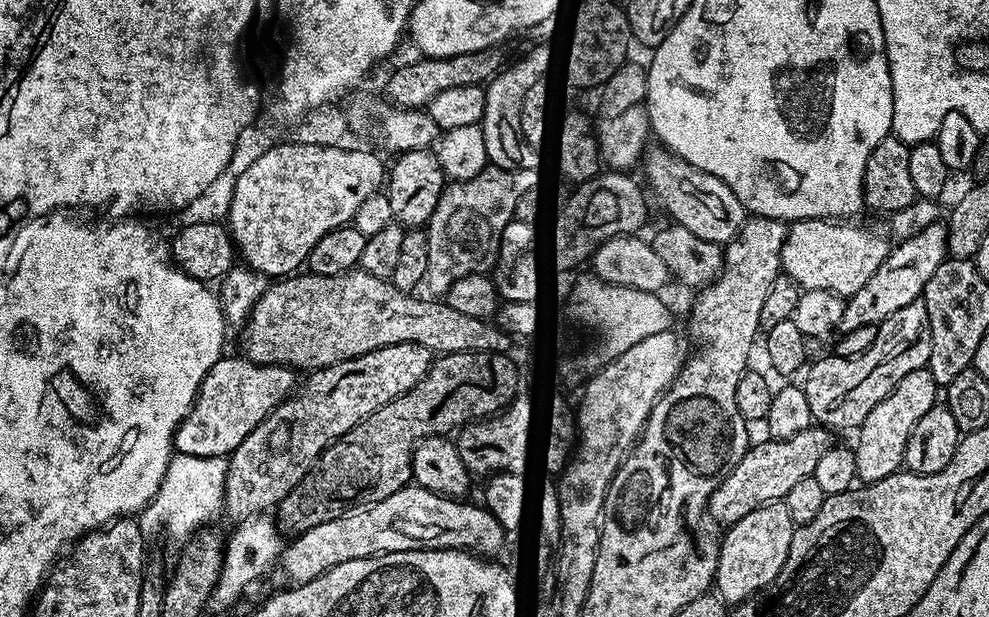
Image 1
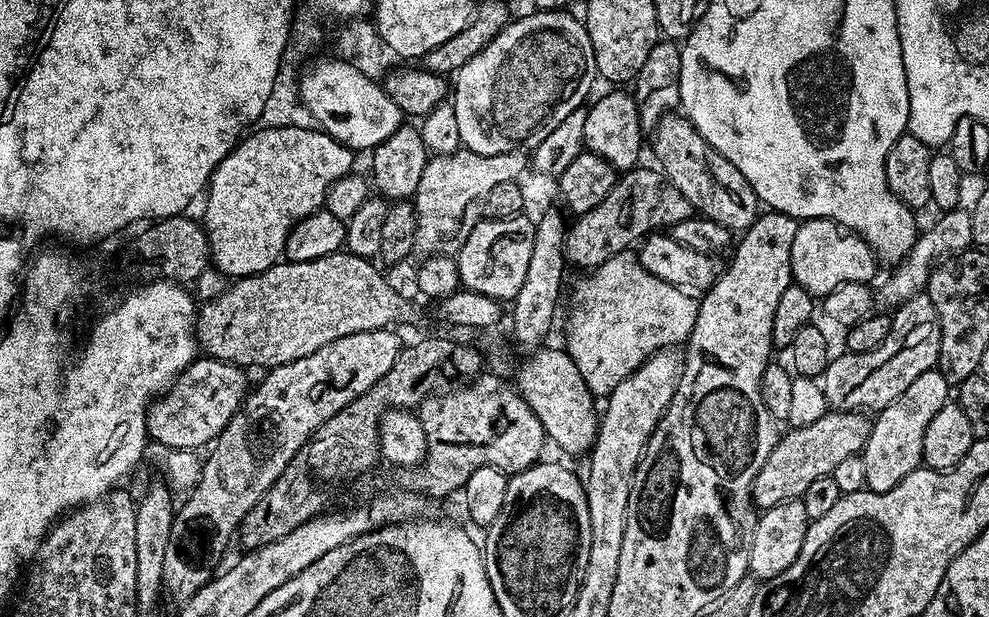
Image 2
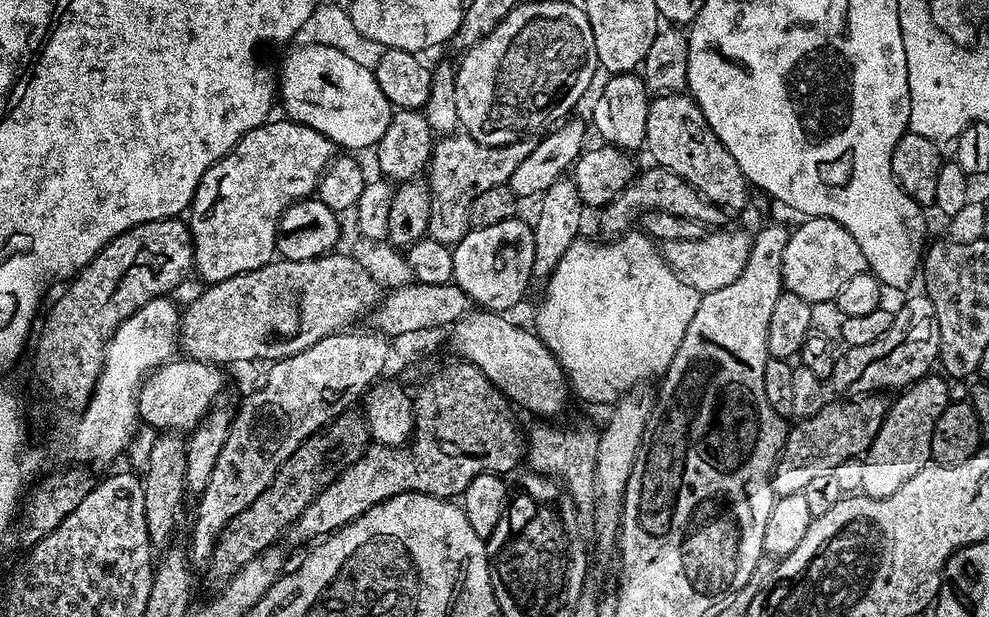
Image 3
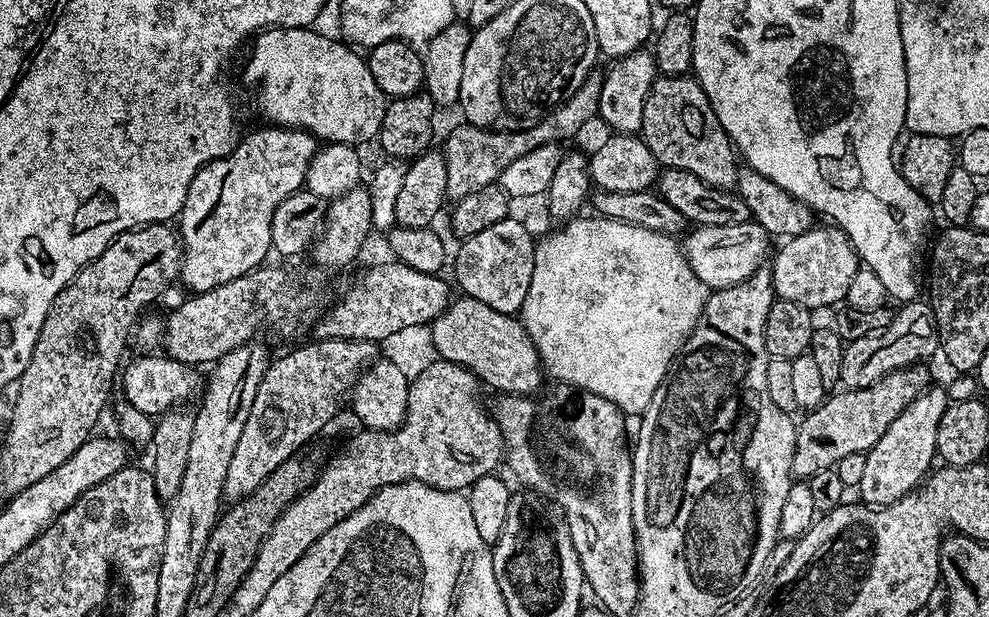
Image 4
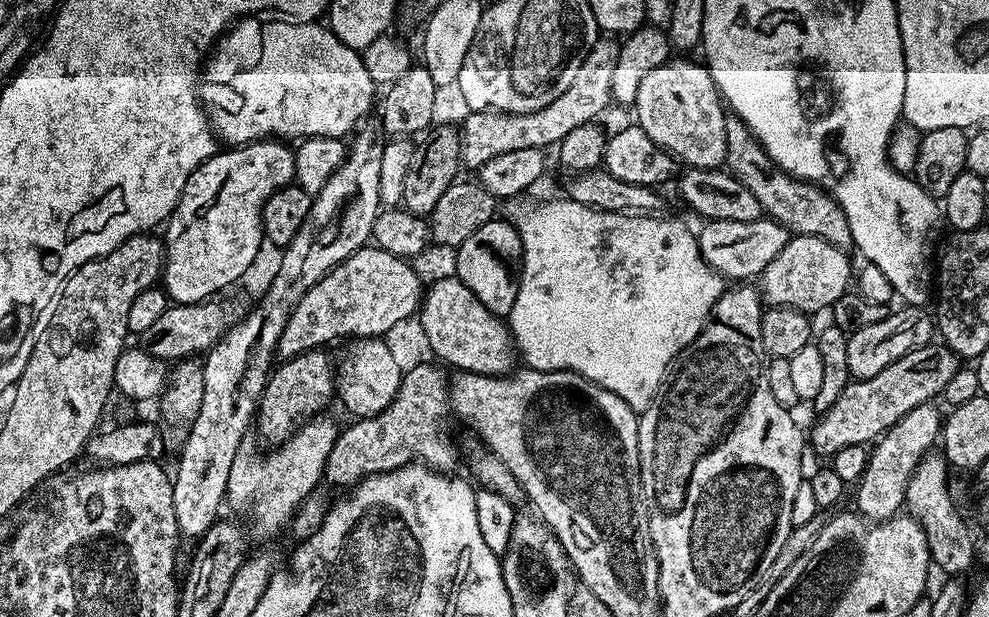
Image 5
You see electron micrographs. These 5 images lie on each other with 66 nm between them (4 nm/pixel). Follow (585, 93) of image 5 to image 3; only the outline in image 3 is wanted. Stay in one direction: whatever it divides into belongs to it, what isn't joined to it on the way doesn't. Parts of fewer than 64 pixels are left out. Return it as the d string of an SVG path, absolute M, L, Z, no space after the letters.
M467 134L443 135L435 141L432 158L426 169L426 183L432 194L432 213L428 236L449 246L455 246L469 230L468 205L478 194L491 187L507 185L510 174L522 158L534 150L536 140L525 138L502 146L483 144Z

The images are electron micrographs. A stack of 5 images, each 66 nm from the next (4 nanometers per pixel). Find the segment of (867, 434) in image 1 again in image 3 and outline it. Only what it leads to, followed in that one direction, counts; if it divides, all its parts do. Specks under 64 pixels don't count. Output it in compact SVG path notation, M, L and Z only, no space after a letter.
M929 374L923 376L916 383L909 384L897 395L900 397L896 401L894 399L891 401L888 413L884 416L884 421L874 438L874 442L863 457L862 486L860 487L860 492L863 495L873 496L879 500L886 498L890 494L894 494L894 490L899 490L905 482L910 482L910 478L914 478L914 474L918 474L918 470L922 470L929 464L932 460L934 426L938 422L942 410L946 410L950 403L948 385L949 381L943 375Z

